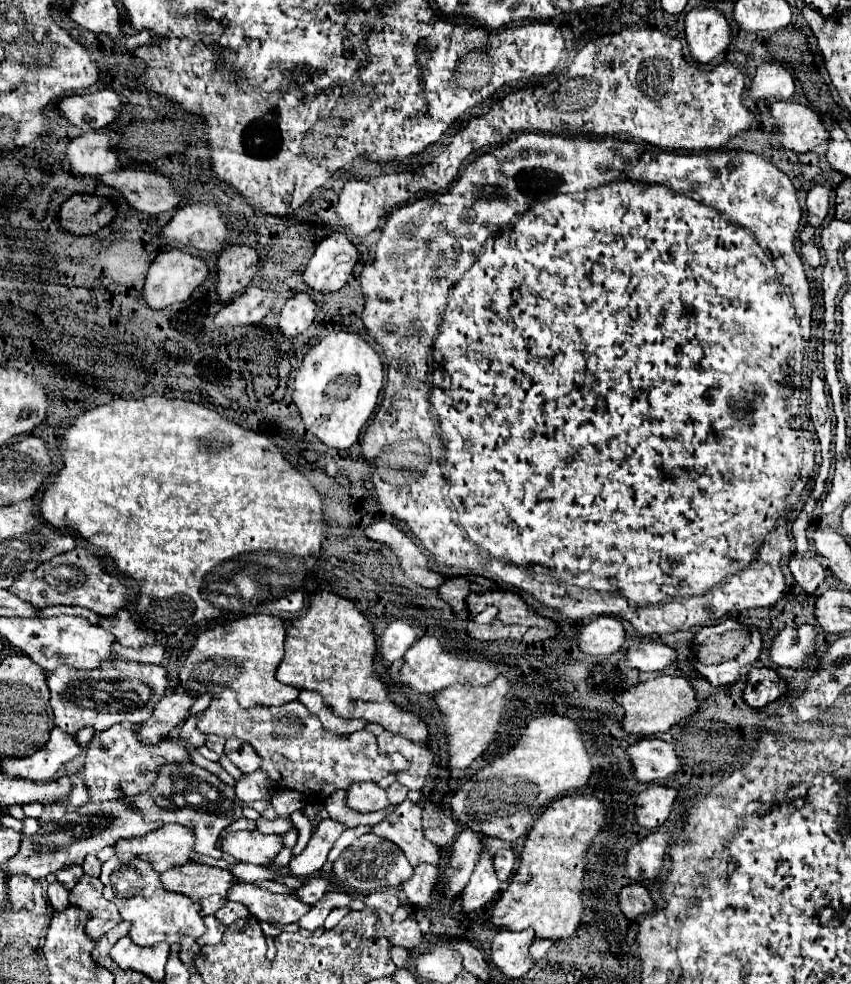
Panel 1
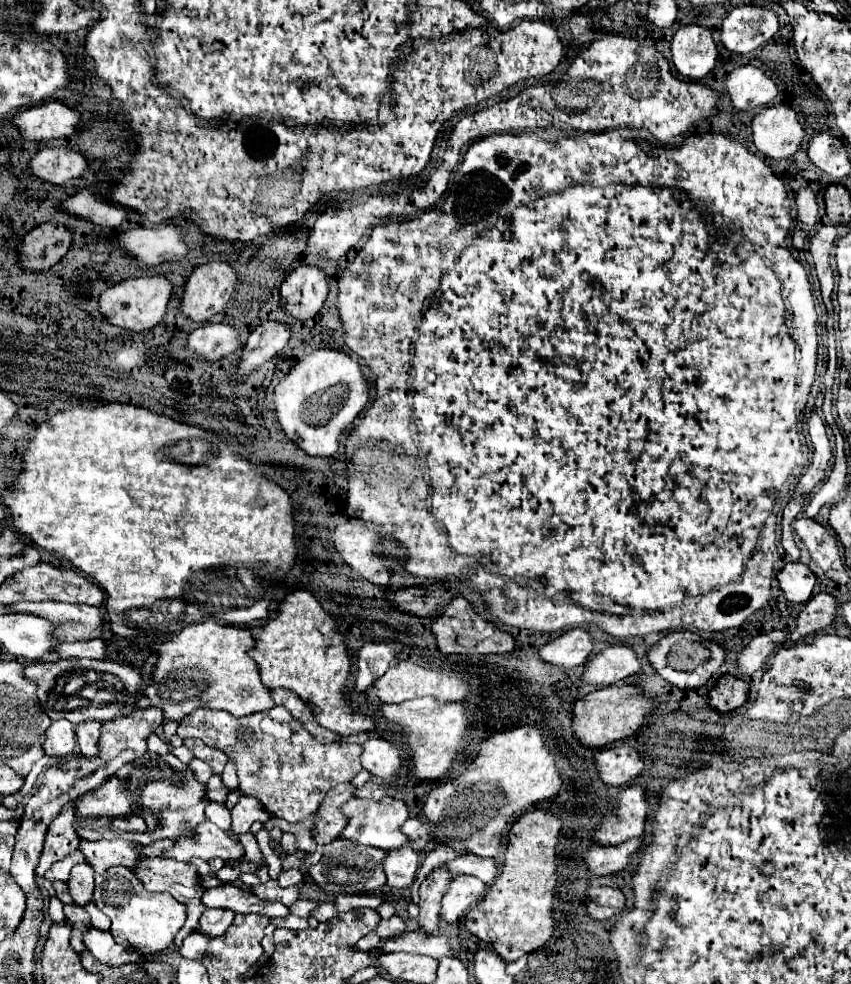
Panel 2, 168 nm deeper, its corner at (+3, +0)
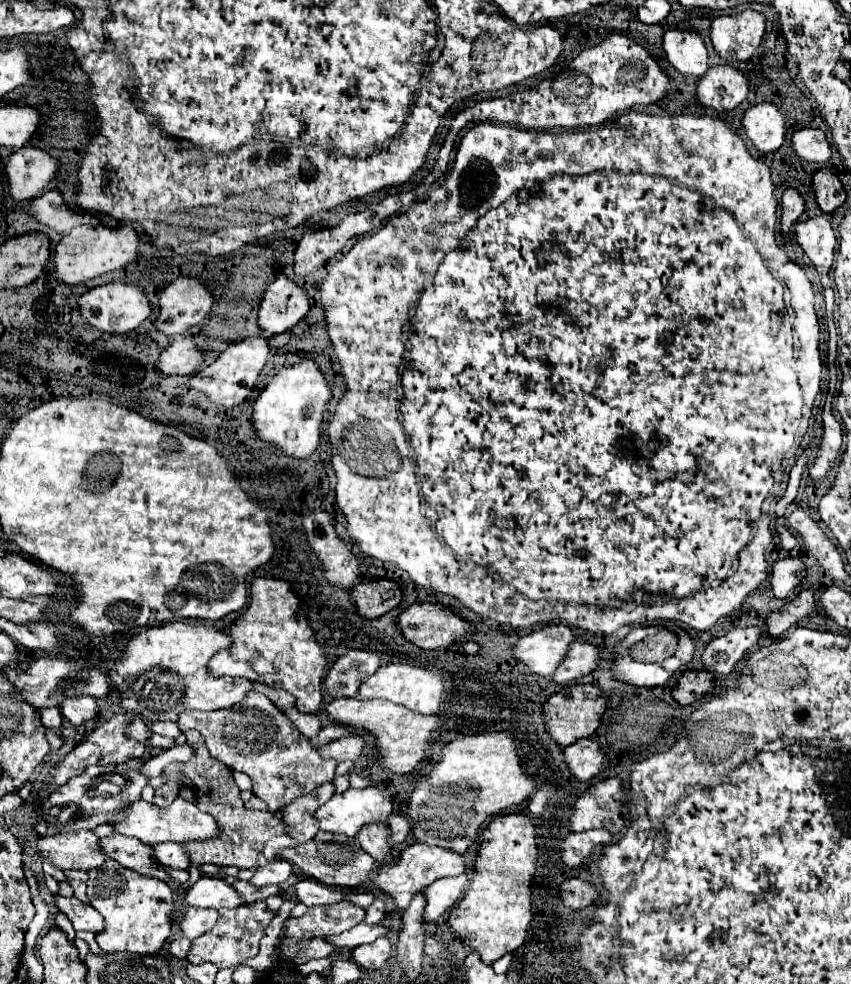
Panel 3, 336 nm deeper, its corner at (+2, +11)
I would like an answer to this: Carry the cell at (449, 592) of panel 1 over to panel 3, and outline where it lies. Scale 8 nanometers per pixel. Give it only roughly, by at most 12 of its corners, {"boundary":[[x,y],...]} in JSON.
{"boundary":[[371,580],[351,588],[355,608],[377,618],[403,602],[401,584]]}

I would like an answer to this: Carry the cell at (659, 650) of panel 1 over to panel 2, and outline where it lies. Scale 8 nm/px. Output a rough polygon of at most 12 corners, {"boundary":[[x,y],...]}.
{"boundary":[[624,645],[602,649],[584,665],[588,685],[616,685],[640,667]]}

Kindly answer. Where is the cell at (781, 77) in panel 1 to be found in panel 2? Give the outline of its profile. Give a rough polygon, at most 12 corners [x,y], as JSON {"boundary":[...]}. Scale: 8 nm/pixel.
{"boundary":[[754,65],[724,77],[738,111],[764,107],[780,95],[776,81]]}

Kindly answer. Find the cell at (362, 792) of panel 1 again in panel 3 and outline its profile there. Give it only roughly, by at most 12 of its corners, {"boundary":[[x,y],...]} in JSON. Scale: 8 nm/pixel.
{"boundary":[[333,782],[295,798],[279,814],[289,836],[309,842],[319,832],[315,810],[335,794]]}

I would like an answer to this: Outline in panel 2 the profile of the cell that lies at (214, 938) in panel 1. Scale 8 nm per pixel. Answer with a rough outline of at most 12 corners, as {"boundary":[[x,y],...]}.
{"boundary":[[194,931],[178,947],[184,959],[204,955],[210,937]]}

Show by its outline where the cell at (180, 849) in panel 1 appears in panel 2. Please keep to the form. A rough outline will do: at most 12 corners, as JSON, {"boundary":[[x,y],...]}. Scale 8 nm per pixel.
{"boundary":[[80,841],[78,851],[96,873],[134,867],[142,857],[132,841]]}

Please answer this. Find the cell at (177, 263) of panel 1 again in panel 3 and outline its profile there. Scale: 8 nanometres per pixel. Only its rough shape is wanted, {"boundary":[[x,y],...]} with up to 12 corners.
{"boundary":[[109,282],[79,298],[105,332],[135,330],[153,312],[141,286]]}

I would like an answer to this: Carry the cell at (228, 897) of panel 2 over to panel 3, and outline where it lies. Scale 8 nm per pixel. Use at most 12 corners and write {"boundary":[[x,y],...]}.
{"boundary":[[199,878],[185,896],[201,908],[237,908],[245,900],[223,878]]}

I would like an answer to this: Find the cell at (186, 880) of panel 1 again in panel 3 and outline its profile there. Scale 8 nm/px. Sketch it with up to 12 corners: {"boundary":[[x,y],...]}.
{"boundary":[[113,834],[105,854],[143,876],[169,880],[151,846]]}

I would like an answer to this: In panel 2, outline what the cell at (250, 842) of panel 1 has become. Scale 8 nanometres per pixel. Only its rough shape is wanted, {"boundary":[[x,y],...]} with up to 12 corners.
{"boundary":[[210,821],[196,825],[192,835],[178,837],[162,857],[228,861],[244,855]]}

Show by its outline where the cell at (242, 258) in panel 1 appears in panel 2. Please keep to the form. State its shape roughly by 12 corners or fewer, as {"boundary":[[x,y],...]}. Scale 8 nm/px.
{"boundary":[[206,263],[192,271],[180,311],[196,323],[222,313],[234,269]]}

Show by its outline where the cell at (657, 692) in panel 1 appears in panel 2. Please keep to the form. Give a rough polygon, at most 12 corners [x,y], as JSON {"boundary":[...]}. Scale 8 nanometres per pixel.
{"boundary":[[632,685],[572,705],[582,747],[634,735],[654,705]]}

